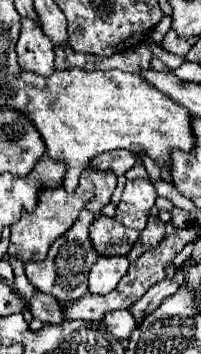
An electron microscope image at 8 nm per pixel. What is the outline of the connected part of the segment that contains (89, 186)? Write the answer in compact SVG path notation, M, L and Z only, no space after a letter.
M86 168L86 172L82 172L82 176L80 176L80 186L76 192L94 194L92 202L88 202L86 208L98 216L102 212L102 208L110 202L114 188L116 188L116 176L112 172L90 172L90 168Z

